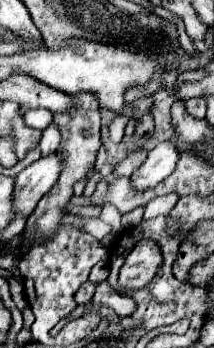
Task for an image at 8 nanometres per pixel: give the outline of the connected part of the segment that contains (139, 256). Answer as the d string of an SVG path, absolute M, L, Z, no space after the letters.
M141 240L127 254L125 264L119 270L119 286L123 290L139 290L147 286L159 272L163 254L153 240Z

